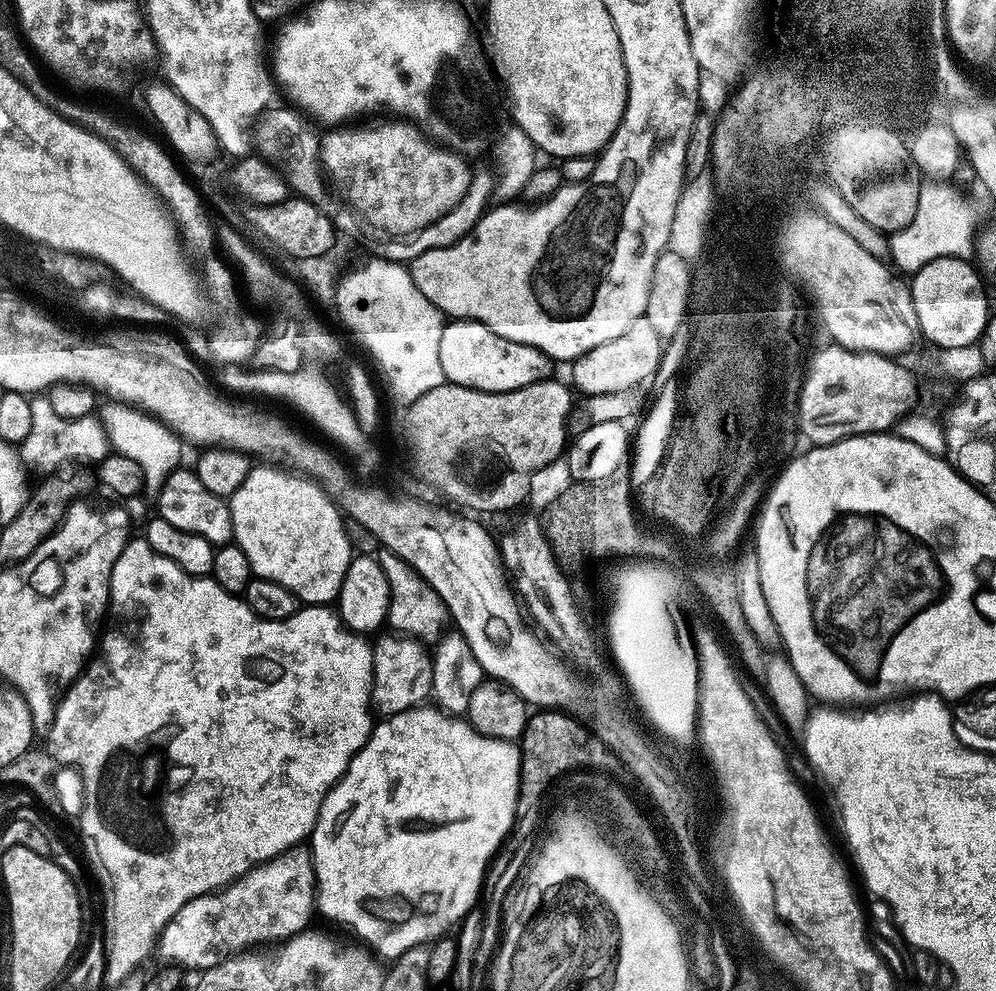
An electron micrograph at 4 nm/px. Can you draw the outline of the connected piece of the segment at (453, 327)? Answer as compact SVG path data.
M453 319L445 323L442 342L438 342L438 359L442 361L447 383L466 386L479 392L518 390L522 386L549 379L554 367L550 357L539 348L502 338L477 320Z

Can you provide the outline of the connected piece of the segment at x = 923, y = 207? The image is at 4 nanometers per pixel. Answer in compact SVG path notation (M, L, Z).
M940 182L944 184L921 183L920 193L918 194L917 210L914 212L914 218L909 225L905 226L900 232L893 232L890 236L890 260L893 265L897 264L902 271L907 274L914 274L922 266L934 262L947 256L956 256L959 258L968 258L973 255L976 243L978 241L978 229L976 223L980 220L980 212L972 205L972 200L968 196L963 196L952 182Z

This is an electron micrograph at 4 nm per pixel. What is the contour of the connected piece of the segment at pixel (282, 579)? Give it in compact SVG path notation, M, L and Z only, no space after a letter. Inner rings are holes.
M280 466L272 467L276 468L249 467L246 478L242 482L242 486L238 486L238 490L230 497L230 507L232 510L232 535L234 537L234 543L246 554L246 558L250 558L250 566L252 567L253 573L255 573L259 579L273 580L274 582L278 582L278 586L286 586L286 590L293 592L296 595L297 601L303 602L305 605L331 605L333 601L339 597L342 578L346 578L346 570L350 566L350 562L354 555L350 542L346 538L346 530L344 529L346 523L345 517L342 515L341 509L334 503L332 497L320 487L317 481L303 474L297 474L295 471L285 470Z

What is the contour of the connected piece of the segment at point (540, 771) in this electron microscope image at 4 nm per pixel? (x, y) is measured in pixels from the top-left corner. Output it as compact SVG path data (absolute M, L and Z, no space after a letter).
M543 709L529 715L527 726L518 742L520 749L520 786L516 799L516 816L528 816L536 808L536 800L542 799L542 788L548 780L567 767L586 766L588 758L588 739L590 733L577 719L558 710Z

